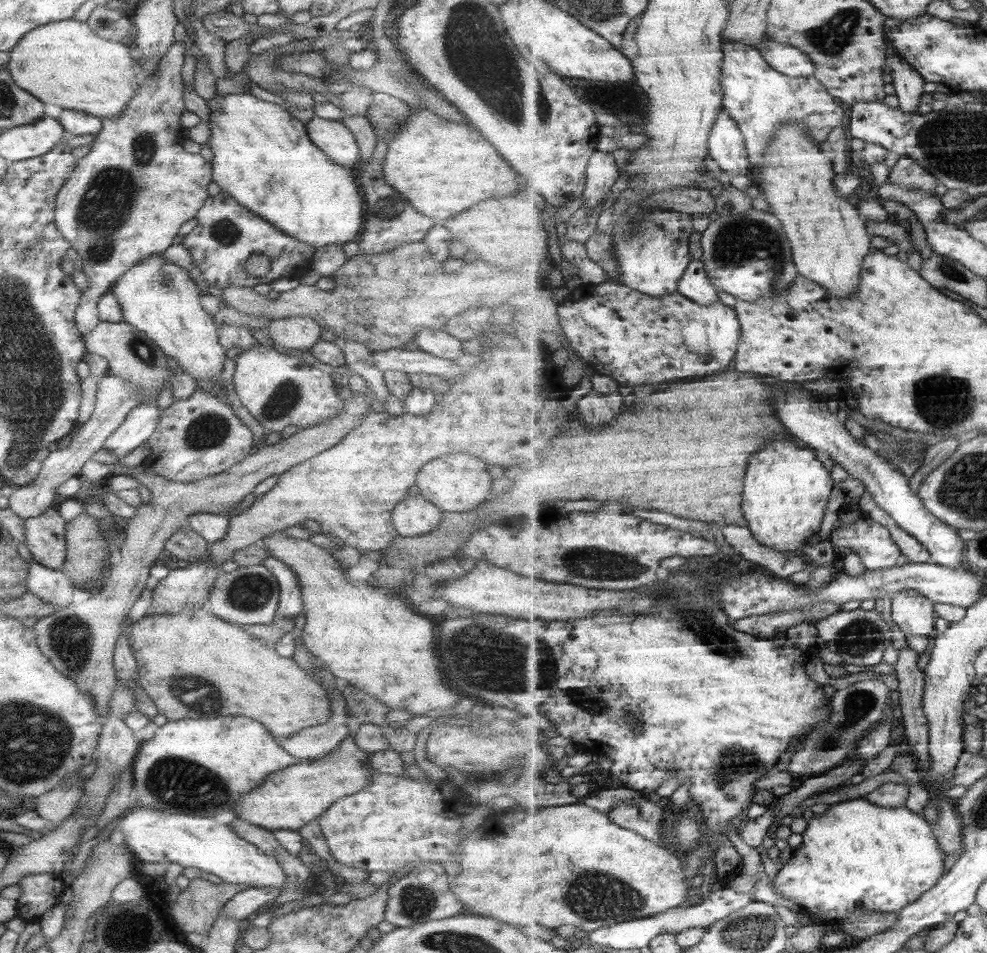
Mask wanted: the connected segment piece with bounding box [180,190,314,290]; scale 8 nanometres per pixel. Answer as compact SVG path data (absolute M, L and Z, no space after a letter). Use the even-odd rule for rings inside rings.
M221 190L214 196L208 195L194 218L197 225L183 237L180 244L187 249L192 265L201 272L205 287L215 286L221 290L230 286L253 287L255 284L269 284L279 277L290 278L291 272L297 266L305 266L313 255L313 249L277 230ZM251 254L263 254L271 260L265 276L251 278L245 274L243 264Z

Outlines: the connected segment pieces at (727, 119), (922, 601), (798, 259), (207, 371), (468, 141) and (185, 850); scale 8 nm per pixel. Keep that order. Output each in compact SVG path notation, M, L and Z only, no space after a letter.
M724 109L710 136L710 156L728 176L745 176L753 167L748 148L740 126Z
M904 590L893 596L892 619L908 636L935 636L935 603L916 590Z
M796 120L778 130L765 152L766 162L755 172L759 173L769 211L783 223L800 276L820 284L837 298L852 296L860 290L864 260L874 249L856 200L841 196L834 185L837 173L833 172L833 153L814 144L806 125Z
M162 254L153 255L126 270L110 292L115 296L125 324L138 330L165 356L172 358L182 372L195 381L196 390L221 398L213 383L221 382L219 375L226 350L218 341L216 324L201 308L200 296L204 289L189 278L185 269L169 262Z
M429 110L407 115L389 141L382 168L383 180L435 225L487 198L515 194L516 175L471 125L449 122Z
M134 806L123 812L122 819L117 821L113 829L113 838L125 844L132 854L133 860L141 862L176 862L182 868L195 868L207 874L218 876L227 884L241 884L249 888L269 888L281 890L286 883L286 876L277 864L277 861L256 846L249 844L245 839L239 838L228 824L218 824L211 816L191 816L190 814L169 814L162 810L153 810L146 806Z

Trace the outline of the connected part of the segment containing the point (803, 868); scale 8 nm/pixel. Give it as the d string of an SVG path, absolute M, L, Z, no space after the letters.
M866 798L830 803L825 812L807 822L806 830L801 835L802 843L793 851L792 858L779 869L772 884L783 897L794 901L811 918L816 916L816 921L838 925L841 930L843 921L849 919L858 908L868 912L899 914L900 910L917 902L922 894L931 890L945 876L946 854L933 824L906 806L885 808Z

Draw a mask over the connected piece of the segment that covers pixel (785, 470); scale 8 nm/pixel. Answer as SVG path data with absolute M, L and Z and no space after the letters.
M779 440L749 466L749 478L745 478L745 506L748 527L754 537L763 546L769 546L779 552L796 552L817 540L821 524L835 482L831 472L817 460L813 449L795 446L791 440Z

